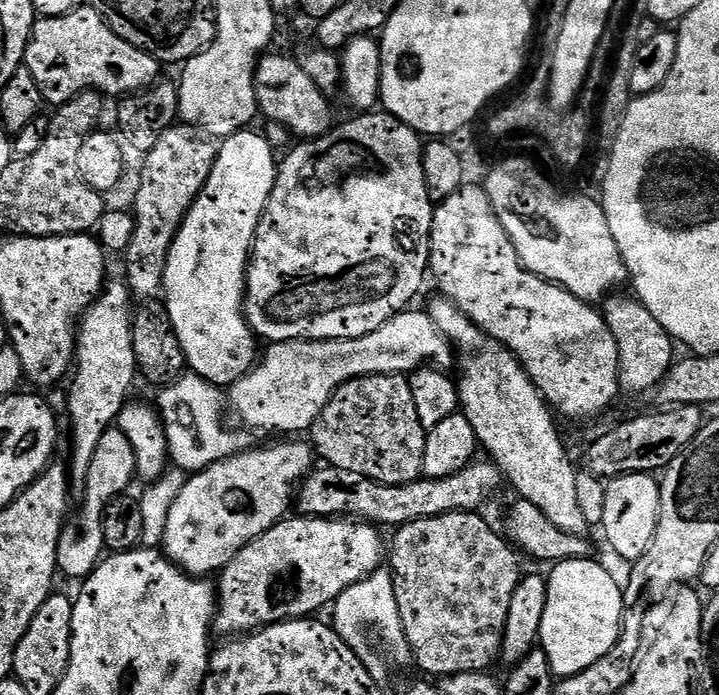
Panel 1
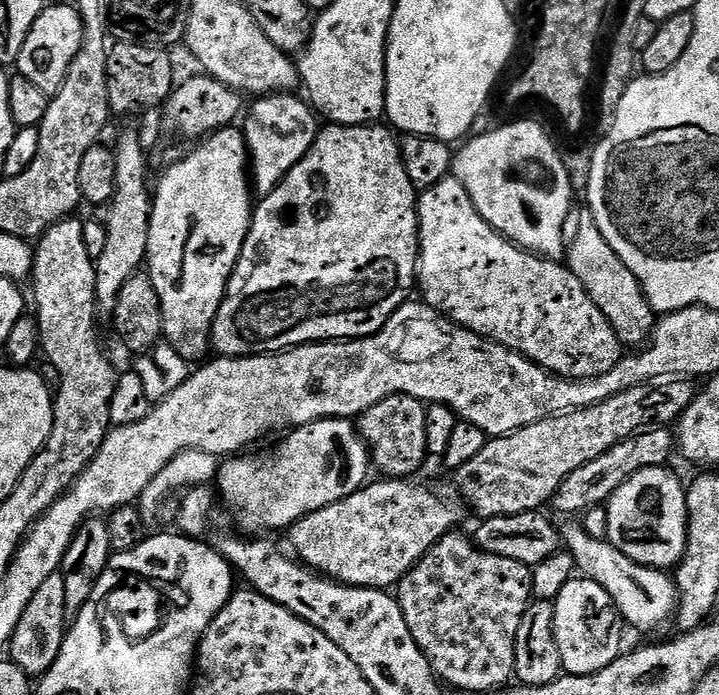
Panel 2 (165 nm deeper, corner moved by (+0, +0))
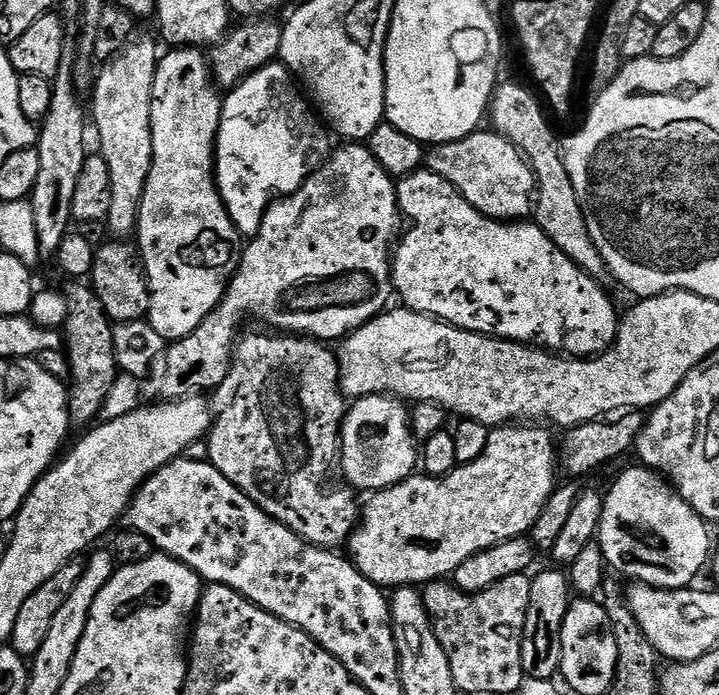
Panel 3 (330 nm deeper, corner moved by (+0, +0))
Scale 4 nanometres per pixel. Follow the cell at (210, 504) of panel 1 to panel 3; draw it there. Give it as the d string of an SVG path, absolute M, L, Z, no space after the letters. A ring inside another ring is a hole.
M361 396L353 399L347 405L344 422L340 426L340 458L338 461L339 471L344 471L343 479L347 481L353 489L364 494L380 492L384 488L394 486L402 482L408 476L413 475L418 468L418 460L412 455L417 455L418 441L412 431L410 423L410 412L399 399L390 396Z

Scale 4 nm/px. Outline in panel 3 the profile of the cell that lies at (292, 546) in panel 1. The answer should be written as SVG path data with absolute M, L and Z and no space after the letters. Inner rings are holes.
M513 422L493 427L488 433L486 450L482 450L482 455L479 458L474 458L474 462L461 464L445 476L413 474L394 486L384 488L380 492L371 493L365 499L368 501L363 501L356 529L348 537L346 545L347 555L352 563L356 565L357 570L370 582L380 585L381 589L384 590L395 590L401 586L423 586L432 583L434 580L451 577L458 570L458 566L462 566L462 562L466 562L466 558L478 554L498 542L506 542L510 538L518 538L519 536L528 536L531 533L534 522L538 522L538 514L542 514L542 506L546 506L550 494L555 492L558 487L558 479L556 480L558 444L555 439L552 441L552 436L546 429L540 427L544 426L537 426L532 422Z

